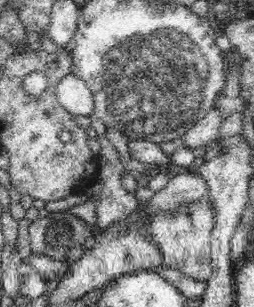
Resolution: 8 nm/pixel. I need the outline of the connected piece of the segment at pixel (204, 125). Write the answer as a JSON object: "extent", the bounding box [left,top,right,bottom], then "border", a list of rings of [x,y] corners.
{"extent":[181,107,226,149],"border":[[[213,107],[197,124],[181,136],[184,146],[189,149],[199,148],[213,143],[219,137],[219,128],[226,115]]]}

